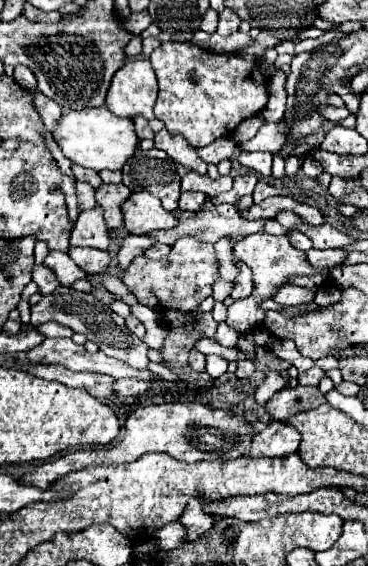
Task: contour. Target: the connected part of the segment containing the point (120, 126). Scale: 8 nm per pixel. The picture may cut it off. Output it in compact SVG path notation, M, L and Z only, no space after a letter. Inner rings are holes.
M105 105L103 107L89 107L81 111L69 111L61 115L61 119L55 123L53 137L57 145L61 147L63 155L81 167L89 167L95 171L103 169L121 169L125 161L135 153L137 149L137 135L131 119L123 119L113 115Z

